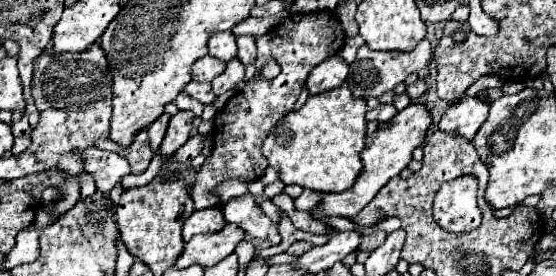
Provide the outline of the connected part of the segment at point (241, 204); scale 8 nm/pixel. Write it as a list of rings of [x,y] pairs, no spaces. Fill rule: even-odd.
[[[250,193],[230,199],[222,207],[222,213],[228,223],[242,227],[246,231],[246,235],[252,239],[260,239],[260,241],[268,239],[274,245],[278,245],[282,241],[282,237],[278,233],[278,223],[274,223],[272,219],[268,219],[262,213],[262,209],[256,205],[256,201]]]

